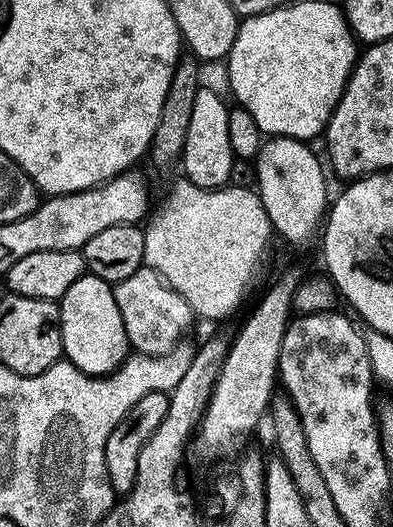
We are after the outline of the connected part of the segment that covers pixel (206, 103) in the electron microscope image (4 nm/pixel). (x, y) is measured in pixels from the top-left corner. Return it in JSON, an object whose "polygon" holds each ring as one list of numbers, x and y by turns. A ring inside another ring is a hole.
{"polygon":[[206,85,199,86,196,93,196,102,192,105,192,118,188,121,188,137,184,141,184,149,182,150,182,158,180,167,183,167,185,178,191,179,196,185,201,187,225,187,231,182,230,174,234,171,234,163,236,156,232,145,229,143,229,115,231,108,226,105,214,91,209,91]]}

